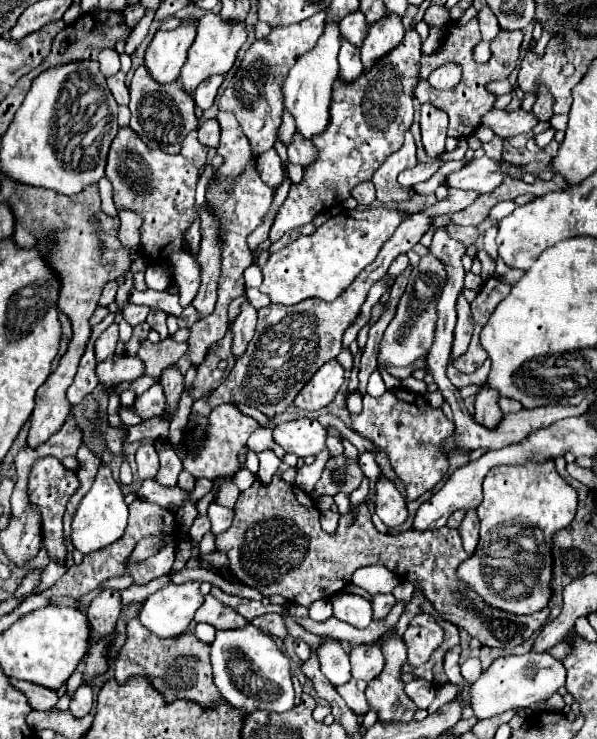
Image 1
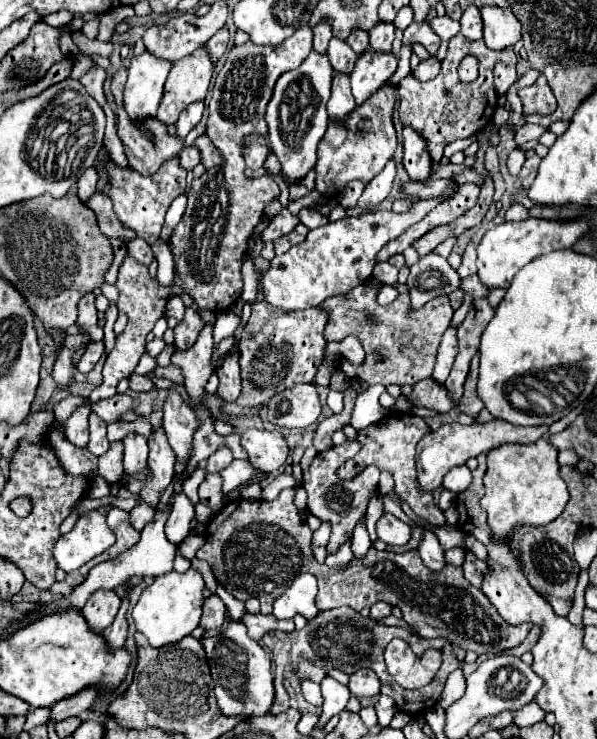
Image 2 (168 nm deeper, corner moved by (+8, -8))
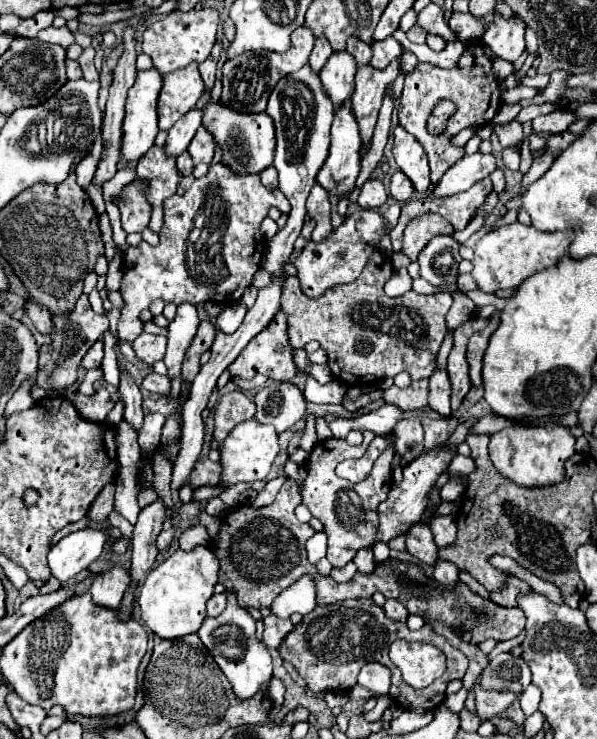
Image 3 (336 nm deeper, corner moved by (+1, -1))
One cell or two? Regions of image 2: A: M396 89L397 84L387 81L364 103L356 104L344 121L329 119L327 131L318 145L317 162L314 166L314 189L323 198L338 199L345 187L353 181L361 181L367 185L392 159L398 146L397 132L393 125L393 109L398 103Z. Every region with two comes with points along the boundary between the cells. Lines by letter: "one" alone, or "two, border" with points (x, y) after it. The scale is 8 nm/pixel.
A: one

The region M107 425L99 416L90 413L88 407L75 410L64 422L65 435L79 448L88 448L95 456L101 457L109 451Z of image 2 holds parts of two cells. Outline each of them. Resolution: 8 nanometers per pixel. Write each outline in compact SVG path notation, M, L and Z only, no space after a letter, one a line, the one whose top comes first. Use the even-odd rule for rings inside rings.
M80 407L75 410L67 421L64 422L65 435L68 440L79 448L87 448L90 439L88 417L90 409L88 407Z
M90 413L88 417L90 439L87 448L95 456L101 457L109 451L110 443L107 439L107 425L99 416Z

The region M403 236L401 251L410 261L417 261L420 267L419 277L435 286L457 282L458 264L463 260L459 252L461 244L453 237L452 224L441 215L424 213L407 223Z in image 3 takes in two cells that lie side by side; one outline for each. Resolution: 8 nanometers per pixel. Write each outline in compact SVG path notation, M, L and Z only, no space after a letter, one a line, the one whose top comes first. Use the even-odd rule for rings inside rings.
M424 213L412 219L404 228L402 253L410 261L417 261L418 254L436 236L453 235L452 224L441 215Z
M453 235L436 236L431 239L417 257L419 277L435 286L456 283L458 264L463 261L460 247L461 244Z

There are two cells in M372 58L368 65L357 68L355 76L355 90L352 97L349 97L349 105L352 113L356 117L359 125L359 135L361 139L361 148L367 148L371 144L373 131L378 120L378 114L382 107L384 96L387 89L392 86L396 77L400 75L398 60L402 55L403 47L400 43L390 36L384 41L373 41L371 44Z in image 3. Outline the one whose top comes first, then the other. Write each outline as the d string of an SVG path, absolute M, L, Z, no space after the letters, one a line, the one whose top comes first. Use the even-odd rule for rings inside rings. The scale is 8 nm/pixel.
M392 36L386 38L384 41L373 41L371 48L372 58L369 64L377 70L386 69L391 61L398 60L403 52L403 47Z
M399 60L391 61L384 70L374 69L370 64L357 68L355 90L349 97L349 105L359 125L362 149L371 144L384 96L400 75L399 63Z

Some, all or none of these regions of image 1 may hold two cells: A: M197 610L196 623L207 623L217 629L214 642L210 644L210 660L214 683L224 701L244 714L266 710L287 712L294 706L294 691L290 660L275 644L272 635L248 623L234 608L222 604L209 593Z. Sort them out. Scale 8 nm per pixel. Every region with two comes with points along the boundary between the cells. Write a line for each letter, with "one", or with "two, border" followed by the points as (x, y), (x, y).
A: two, border (247, 623), (241, 627), (217, 631)

